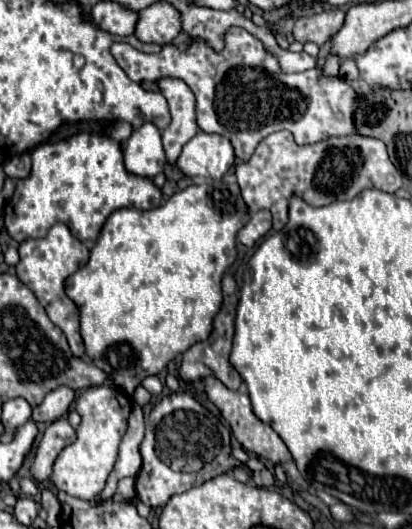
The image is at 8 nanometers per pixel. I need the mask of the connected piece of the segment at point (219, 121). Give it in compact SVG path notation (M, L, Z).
M229 27L225 33L225 49L221 53L211 51L203 41L193 41L187 51L177 49L175 45L163 45L157 55L145 55L133 49L127 43L113 43L111 53L117 65L127 73L131 81L155 81L163 75L183 79L197 99L197 125L205 133L217 133L227 137L235 147L235 157L247 161L261 139L275 131L291 131L299 145L303 143L317 143L331 135L353 135L353 109L357 103L357 93L349 87L341 77L323 77L319 69L309 69L303 73L289 73L285 75L279 67L279 61L263 49L263 45L249 35L245 29Z

